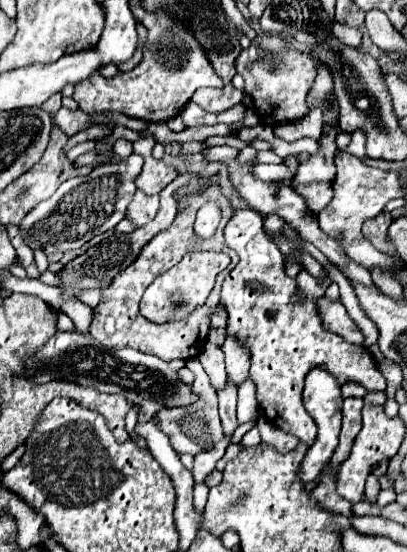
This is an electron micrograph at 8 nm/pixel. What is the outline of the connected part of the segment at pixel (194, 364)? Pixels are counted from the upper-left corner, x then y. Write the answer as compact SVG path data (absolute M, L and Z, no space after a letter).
M198 357L185 360L185 366L195 373L195 379L192 384L193 391L196 391L200 397L196 401L196 405L184 405L184 407L172 407L172 409L162 409L158 413L162 431L170 437L172 447L176 449L176 453L190 453L190 455L198 455L202 451L212 449L218 441L224 439L222 433L222 423L218 417L218 395L211 386L209 377L207 376Z

